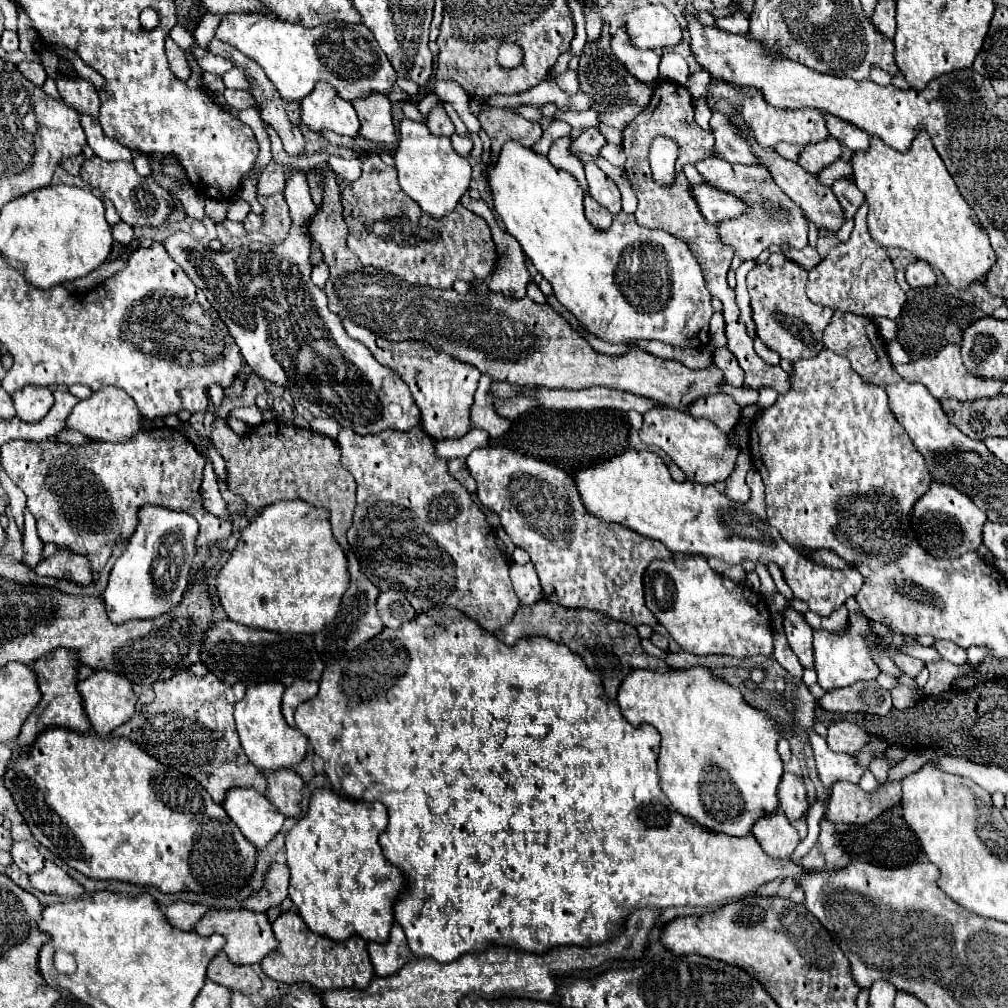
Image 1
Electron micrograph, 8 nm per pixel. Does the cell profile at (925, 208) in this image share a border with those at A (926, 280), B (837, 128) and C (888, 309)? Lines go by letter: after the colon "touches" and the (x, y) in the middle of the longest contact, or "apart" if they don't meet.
A: touches (924, 260)
B: touches (865, 150)
C: touches (868, 230)

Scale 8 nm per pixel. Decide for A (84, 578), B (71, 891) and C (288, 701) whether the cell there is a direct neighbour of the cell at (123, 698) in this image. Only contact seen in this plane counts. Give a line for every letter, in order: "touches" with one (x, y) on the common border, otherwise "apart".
A: apart
B: apart
C: apart

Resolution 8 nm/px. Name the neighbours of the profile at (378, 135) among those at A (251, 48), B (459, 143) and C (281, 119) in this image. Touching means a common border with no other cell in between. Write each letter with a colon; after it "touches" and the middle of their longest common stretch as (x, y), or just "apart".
A: touches (369, 95)
B: apart
C: apart

